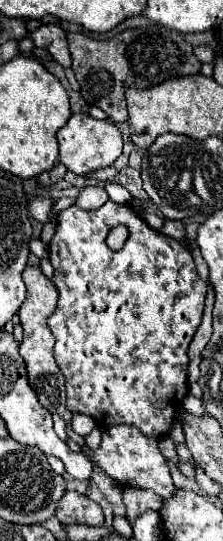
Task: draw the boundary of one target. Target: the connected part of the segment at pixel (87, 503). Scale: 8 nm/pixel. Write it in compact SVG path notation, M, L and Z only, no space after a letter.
M67 491L67 495L59 501L55 515L65 525L71 525L71 523L103 525L101 507L95 501L91 501L87 495L81 495L75 491Z

